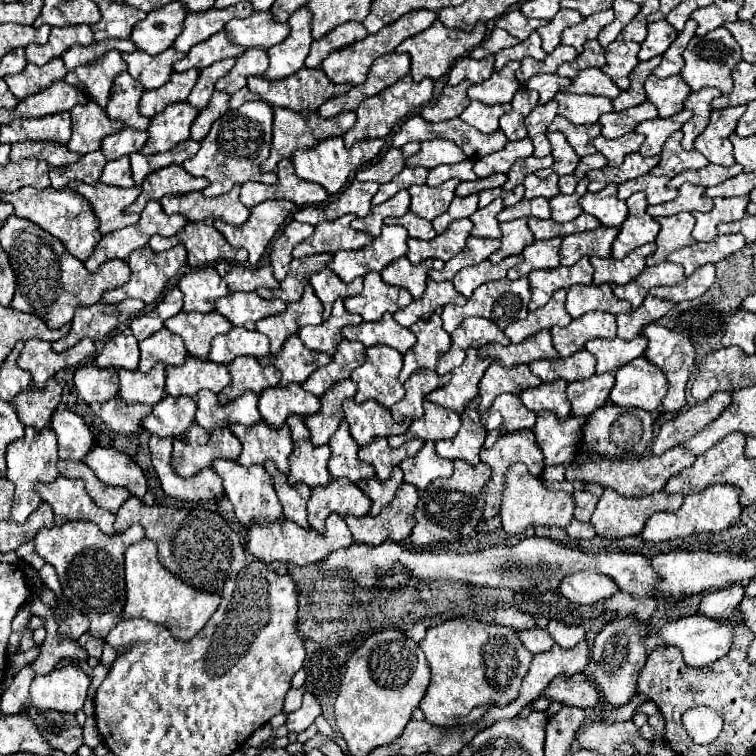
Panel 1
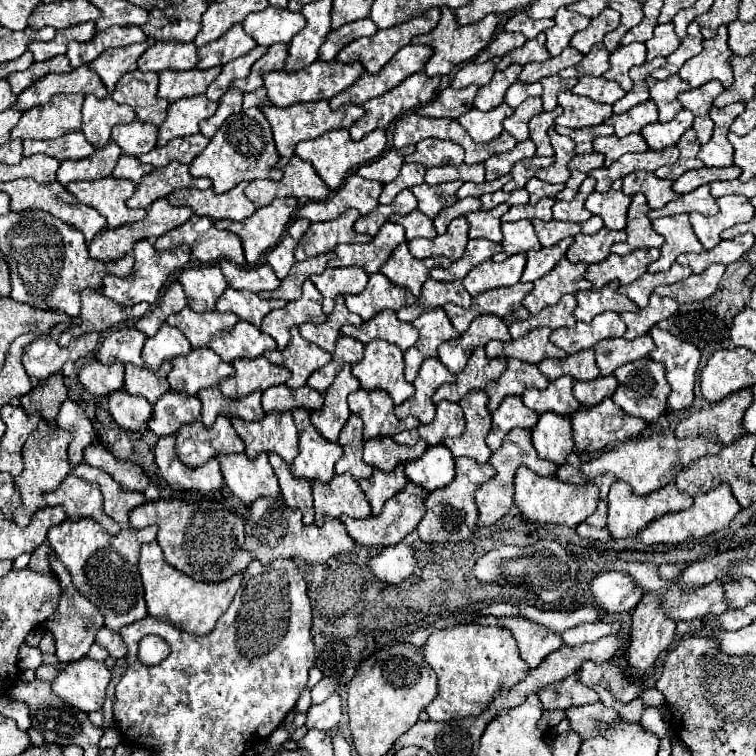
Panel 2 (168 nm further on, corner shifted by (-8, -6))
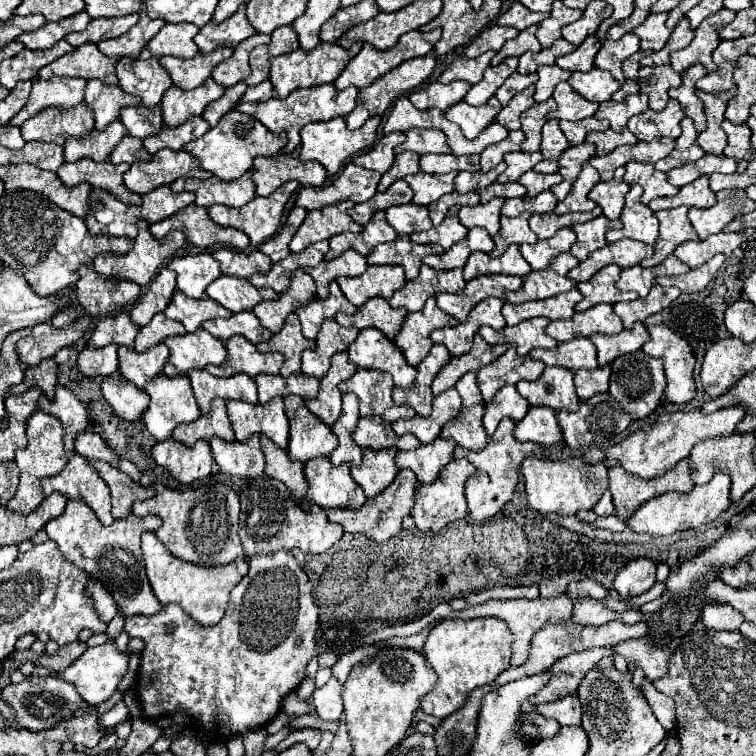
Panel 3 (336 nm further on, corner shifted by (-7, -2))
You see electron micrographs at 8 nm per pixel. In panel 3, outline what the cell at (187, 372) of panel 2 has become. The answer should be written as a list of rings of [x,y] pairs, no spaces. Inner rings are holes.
[[[205,329],[165,337],[163,343],[169,347],[169,359],[163,367],[167,377],[185,375],[191,369],[205,369],[207,365],[223,365],[227,359],[225,345]]]

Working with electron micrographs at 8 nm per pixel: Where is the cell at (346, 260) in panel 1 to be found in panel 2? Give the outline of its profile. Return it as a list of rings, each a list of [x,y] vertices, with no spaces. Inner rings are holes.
[[[386,221],[380,229],[380,233],[370,241],[370,243],[354,243],[354,245],[338,245],[336,247],[336,259],[332,259],[328,265],[330,267],[360,267],[364,269],[368,275],[372,273],[378,273],[380,267],[390,259],[392,251],[400,245],[400,243],[406,243],[406,235],[404,235],[404,229],[402,225],[396,225],[396,223],[390,223]]]

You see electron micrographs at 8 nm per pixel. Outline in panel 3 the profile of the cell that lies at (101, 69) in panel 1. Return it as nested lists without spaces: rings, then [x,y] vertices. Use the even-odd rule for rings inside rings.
[[[141,3],[141,13],[139,13],[139,23],[133,25],[133,29],[129,29],[129,33],[115,37],[115,39],[107,39],[97,43],[99,49],[109,55],[109,57],[139,57],[141,49],[149,43],[149,39],[153,35],[157,35],[157,31],[165,25],[165,21],[161,19],[151,19],[145,13],[145,3]]]

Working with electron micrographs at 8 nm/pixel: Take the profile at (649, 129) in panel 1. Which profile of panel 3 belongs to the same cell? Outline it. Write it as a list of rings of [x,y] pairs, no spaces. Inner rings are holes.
[[[669,99],[667,107],[663,111],[651,111],[647,109],[641,115],[635,115],[629,119],[627,127],[629,131],[639,137],[639,141],[653,141],[655,137],[673,137],[677,139],[681,133],[681,119],[685,113],[681,111],[681,105],[675,99]]]

